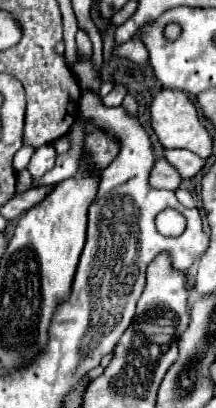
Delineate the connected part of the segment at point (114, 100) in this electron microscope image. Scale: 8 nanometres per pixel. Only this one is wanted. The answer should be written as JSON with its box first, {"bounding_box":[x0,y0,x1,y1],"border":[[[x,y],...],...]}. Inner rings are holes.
{"bounding_box":[102,83,128,107],"border":[[[118,83],[118,85],[114,85],[114,89],[112,89],[102,101],[104,101],[106,107],[120,107],[120,105],[122,105],[122,99],[126,97],[126,93],[128,93],[126,87]]]}

